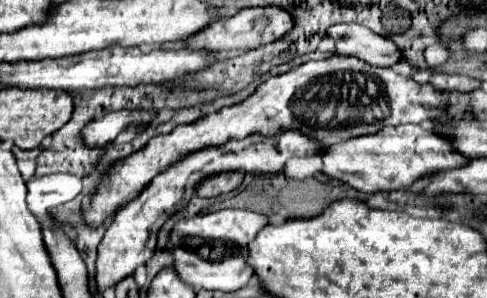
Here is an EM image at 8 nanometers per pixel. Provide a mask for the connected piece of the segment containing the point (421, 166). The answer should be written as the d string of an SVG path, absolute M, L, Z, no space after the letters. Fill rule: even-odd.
M398 125L384 127L374 135L356 137L350 141L334 143L322 147L322 175L348 183L350 187L362 193L386 193L394 189L406 189L412 183L424 179L428 173L438 169L452 169L458 165L466 165L460 153L454 155L450 143L444 137L428 131L426 125Z

